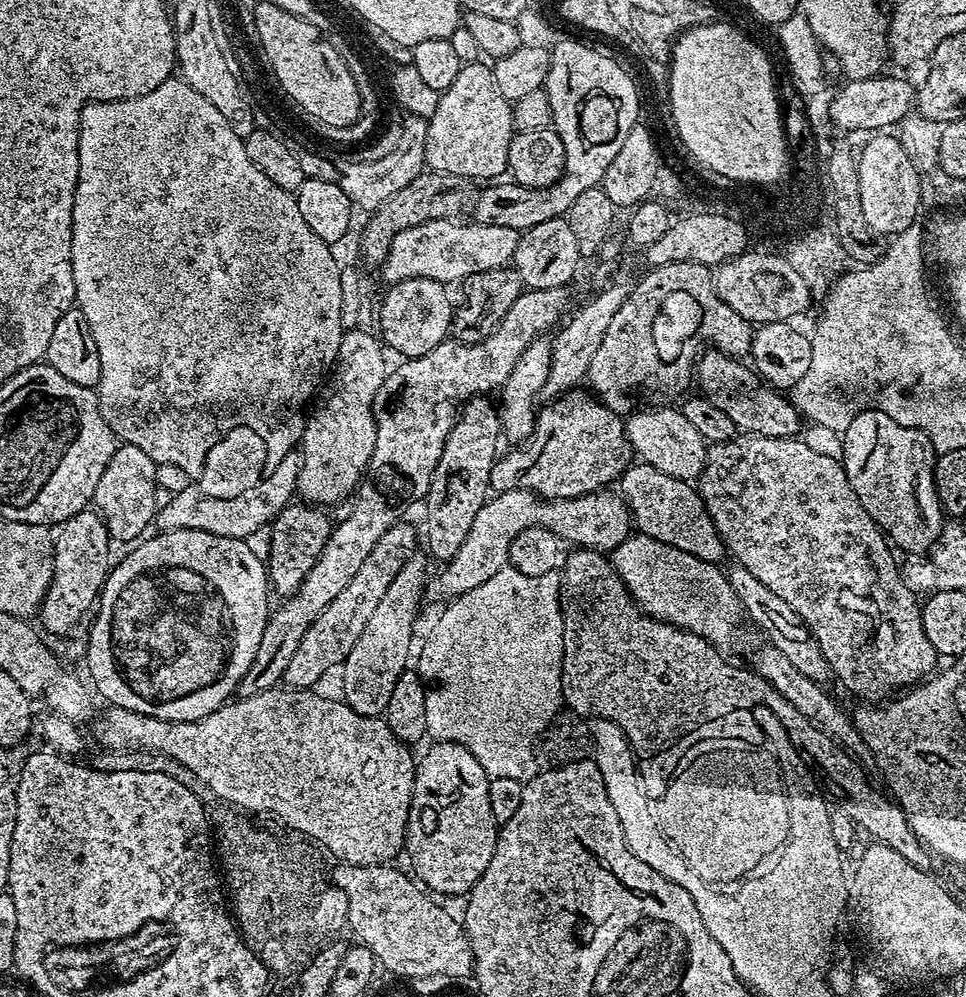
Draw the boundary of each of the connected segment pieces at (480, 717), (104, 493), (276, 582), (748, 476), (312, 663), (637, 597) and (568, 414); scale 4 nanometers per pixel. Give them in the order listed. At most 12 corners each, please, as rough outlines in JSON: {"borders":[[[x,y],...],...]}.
{"borders":[[[498,570],[419,645],[433,741],[529,781],[565,707],[559,571]],[[116,447],[92,504],[131,545],[158,511],[150,454]],[[293,502],[267,529],[268,583],[292,596],[334,524]],[[709,447],[704,509],[864,702],[929,679],[921,601],[840,460]],[[397,522],[350,586],[302,634],[283,683],[311,689],[339,669],[417,529]],[[639,534],[610,559],[632,599],[724,646],[742,620],[717,565]],[[591,391],[537,411],[492,465],[493,493],[569,500],[634,460],[625,421]]]}

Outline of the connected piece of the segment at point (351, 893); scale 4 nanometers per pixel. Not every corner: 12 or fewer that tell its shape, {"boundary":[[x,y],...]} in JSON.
{"boundary":[[341,864],[347,931],[408,980],[473,975],[464,925],[407,871]]}

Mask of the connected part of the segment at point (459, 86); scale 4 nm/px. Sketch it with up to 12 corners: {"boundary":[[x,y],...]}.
{"boundary":[[484,62],[461,66],[427,119],[425,165],[508,172],[512,104]]}

